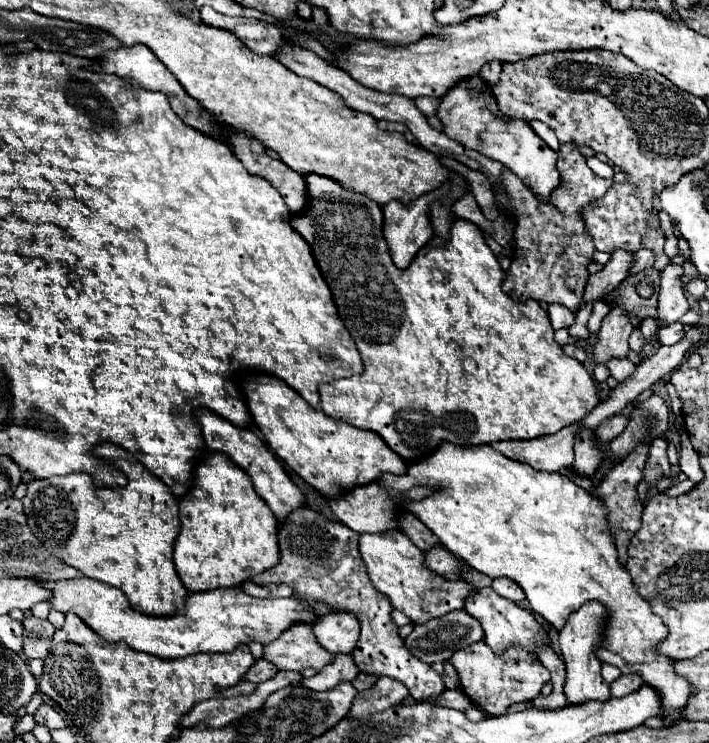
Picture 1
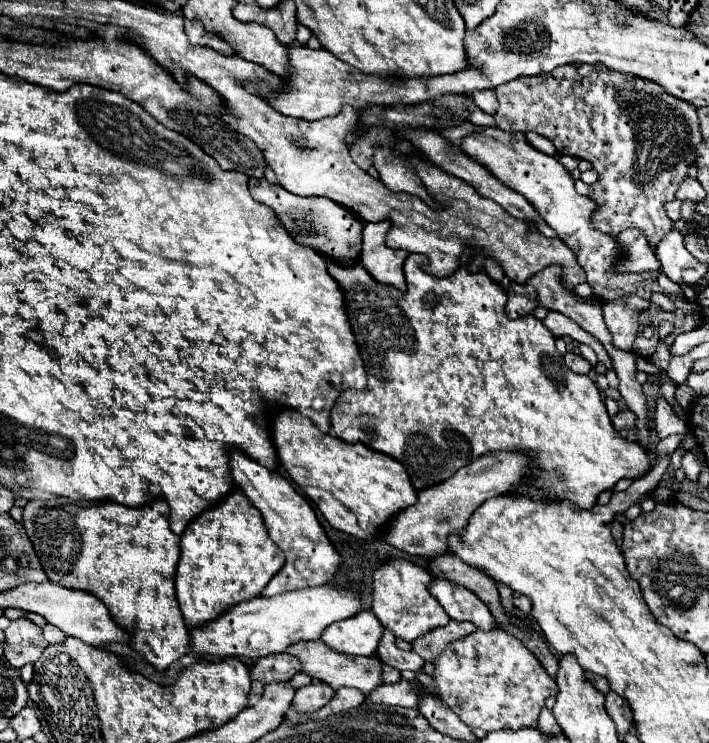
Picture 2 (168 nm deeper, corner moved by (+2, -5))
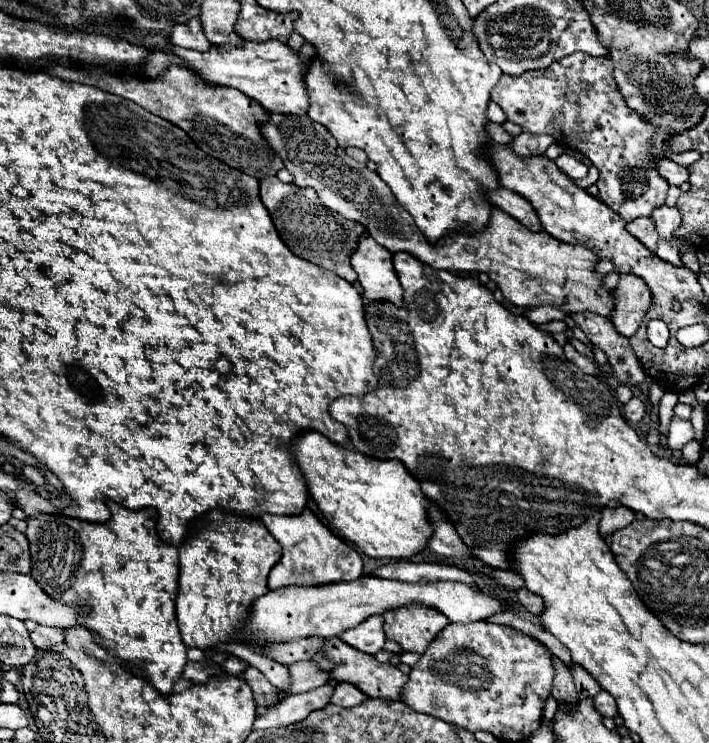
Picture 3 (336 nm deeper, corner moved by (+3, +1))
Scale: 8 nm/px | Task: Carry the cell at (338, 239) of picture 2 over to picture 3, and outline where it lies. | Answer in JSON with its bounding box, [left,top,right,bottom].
[260,177,366,283]

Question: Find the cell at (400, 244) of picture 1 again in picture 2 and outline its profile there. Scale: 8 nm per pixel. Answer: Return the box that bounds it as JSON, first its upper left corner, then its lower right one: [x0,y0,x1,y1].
[361,221,407,291]

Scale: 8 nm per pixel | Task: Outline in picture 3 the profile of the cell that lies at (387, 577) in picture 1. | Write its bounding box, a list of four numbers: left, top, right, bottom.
[384,605,450,653]

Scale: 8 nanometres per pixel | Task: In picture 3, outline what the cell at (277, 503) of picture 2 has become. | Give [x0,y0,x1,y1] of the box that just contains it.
[260,509,362,589]

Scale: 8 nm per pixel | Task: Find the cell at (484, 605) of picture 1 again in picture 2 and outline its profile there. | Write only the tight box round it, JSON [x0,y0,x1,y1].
[431,579,501,631]

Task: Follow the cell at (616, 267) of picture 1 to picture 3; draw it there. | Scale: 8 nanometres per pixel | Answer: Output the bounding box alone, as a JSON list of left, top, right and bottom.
[626,217,658,253]

